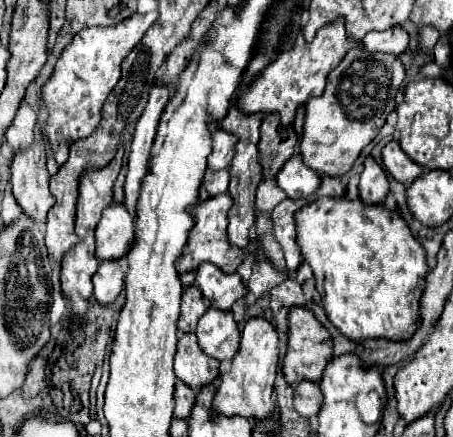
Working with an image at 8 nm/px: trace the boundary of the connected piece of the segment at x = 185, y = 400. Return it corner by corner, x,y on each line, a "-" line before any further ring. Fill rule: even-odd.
175,381
175,411
173,417
177,419
187,419
195,403
195,393
191,387
183,385
183,381

